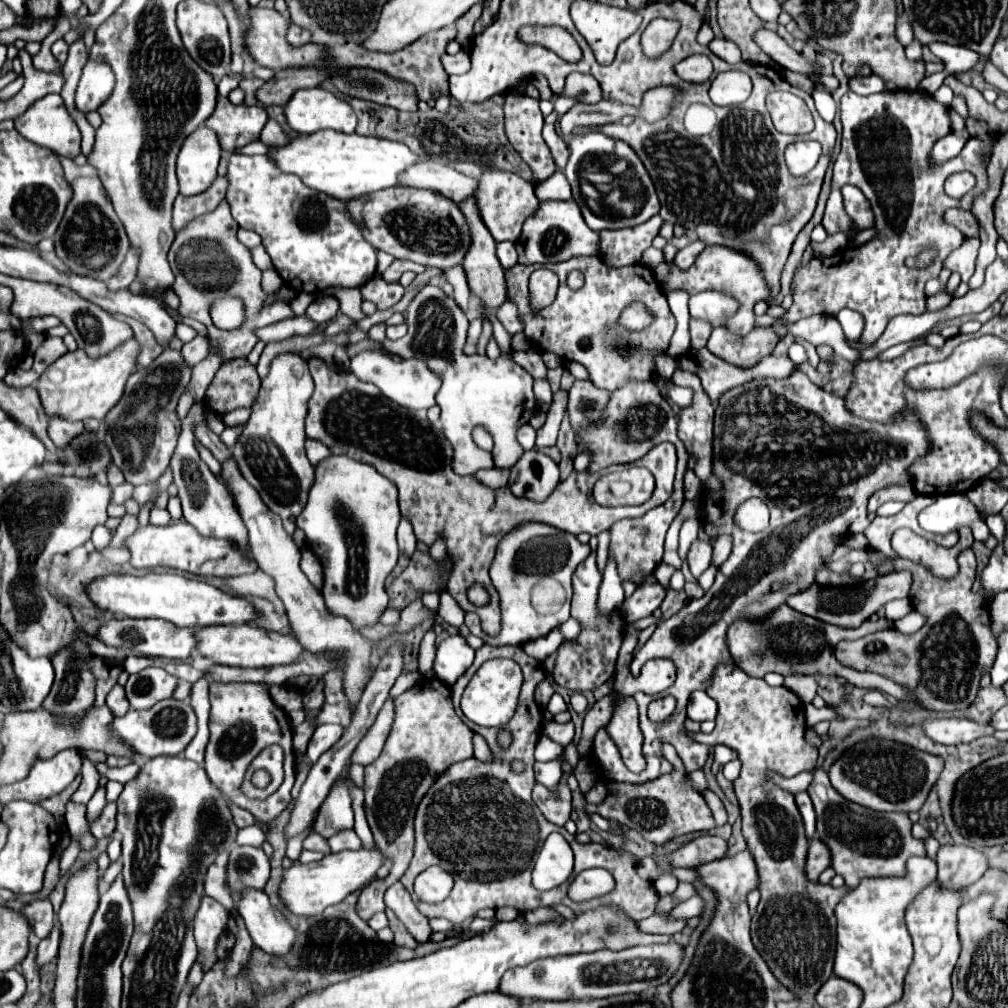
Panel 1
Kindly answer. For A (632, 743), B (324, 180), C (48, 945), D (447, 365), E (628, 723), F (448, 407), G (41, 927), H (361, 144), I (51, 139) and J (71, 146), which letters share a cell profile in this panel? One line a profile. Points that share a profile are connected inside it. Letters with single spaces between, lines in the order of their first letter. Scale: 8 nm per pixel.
A E
B H
C
D F
G
I J

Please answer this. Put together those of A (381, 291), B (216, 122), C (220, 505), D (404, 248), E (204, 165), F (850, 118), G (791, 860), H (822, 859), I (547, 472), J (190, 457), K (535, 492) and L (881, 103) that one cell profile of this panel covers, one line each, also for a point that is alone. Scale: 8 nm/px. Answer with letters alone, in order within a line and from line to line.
A
B
C J
D
E
F L
G
H
I K

